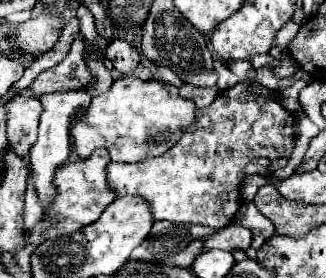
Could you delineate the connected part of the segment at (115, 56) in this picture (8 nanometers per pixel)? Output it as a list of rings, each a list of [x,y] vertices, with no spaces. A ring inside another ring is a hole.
[[[113,39],[105,49],[105,55],[113,61],[113,67],[121,73],[131,73],[141,61],[139,51],[123,39]]]

